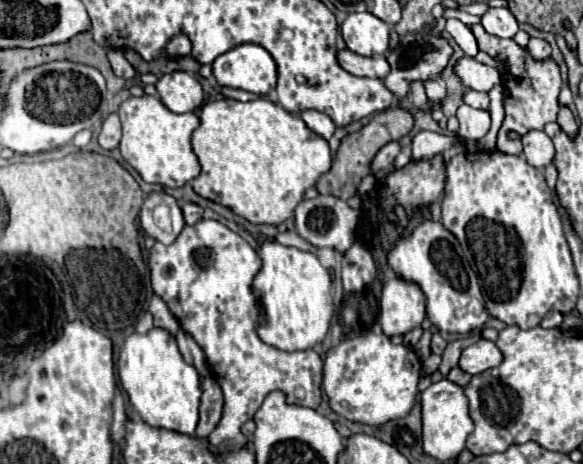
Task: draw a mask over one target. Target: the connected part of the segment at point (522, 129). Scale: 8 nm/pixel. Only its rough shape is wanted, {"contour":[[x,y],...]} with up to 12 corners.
{"contour":[[469,29],[481,51],[507,63],[497,149],[521,155],[513,131],[557,119],[559,67],[513,39]]}

